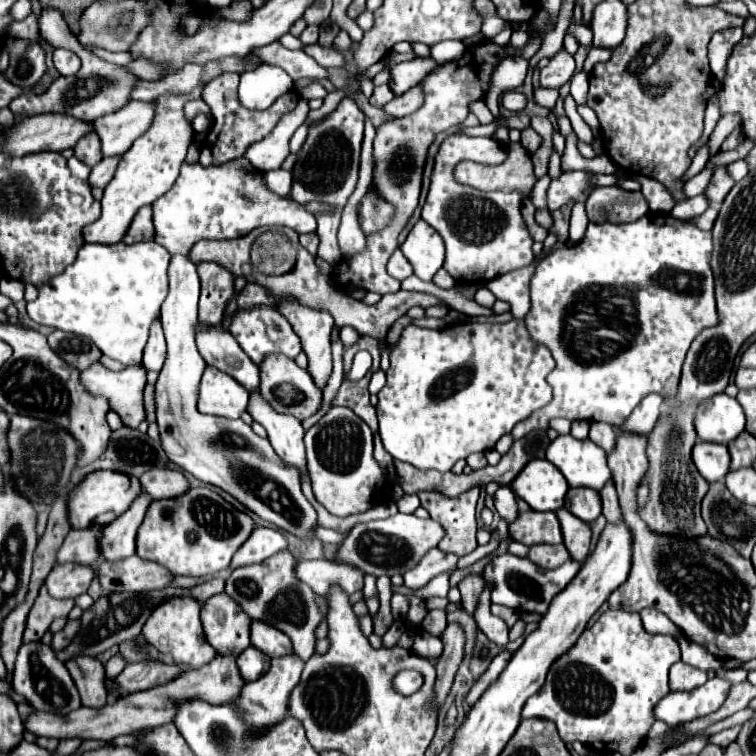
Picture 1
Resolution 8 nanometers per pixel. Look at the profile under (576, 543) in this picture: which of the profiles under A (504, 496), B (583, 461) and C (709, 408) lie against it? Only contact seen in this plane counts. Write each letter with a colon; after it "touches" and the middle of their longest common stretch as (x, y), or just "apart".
A: apart
B: apart
C: apart

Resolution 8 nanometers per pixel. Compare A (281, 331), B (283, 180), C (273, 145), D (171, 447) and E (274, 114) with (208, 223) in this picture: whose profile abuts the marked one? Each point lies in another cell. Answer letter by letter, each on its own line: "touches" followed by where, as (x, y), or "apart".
A: apart
B: touches (271, 189)
C: touches (253, 164)
D: touches (180, 254)
E: touches (219, 165)

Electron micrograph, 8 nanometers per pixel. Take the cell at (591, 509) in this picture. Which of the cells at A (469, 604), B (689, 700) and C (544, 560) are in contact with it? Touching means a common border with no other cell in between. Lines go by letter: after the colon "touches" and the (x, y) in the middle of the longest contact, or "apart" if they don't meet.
A: apart
B: apart
C: apart

